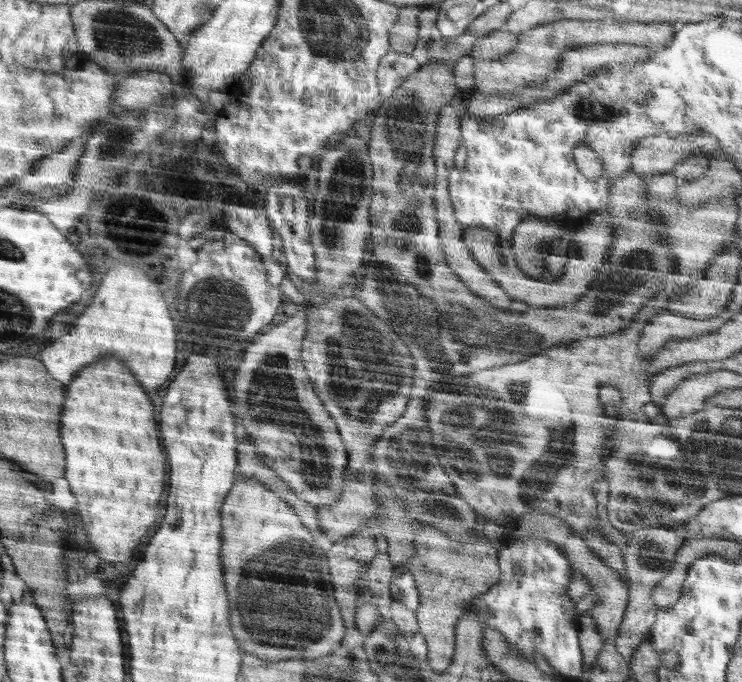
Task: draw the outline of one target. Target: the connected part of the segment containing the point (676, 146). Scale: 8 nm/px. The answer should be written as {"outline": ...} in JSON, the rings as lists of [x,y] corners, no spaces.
{"outline":[[[666,134],[656,135],[655,137],[644,138],[636,145],[631,154],[631,172],[640,176],[660,175],[673,172],[675,166],[682,160],[686,160],[696,148],[702,149],[705,156],[718,157],[719,144],[714,136],[710,134],[690,134],[690,136],[666,136]]]}

